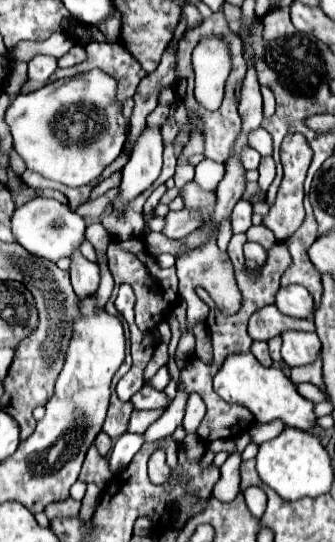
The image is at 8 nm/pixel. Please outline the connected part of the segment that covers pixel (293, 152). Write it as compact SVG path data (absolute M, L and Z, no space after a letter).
M288 134L282 142L280 158L282 158L282 166L284 166L284 178L282 178L282 184L280 184L280 190L278 190L278 196L276 196L276 204L270 208L268 216L262 220L262 224L268 226L274 232L278 242L288 238L294 230L298 230L298 226L304 220L304 206L302 206L304 178L306 178L306 170L310 166L310 160L312 160L312 150L300 134Z

